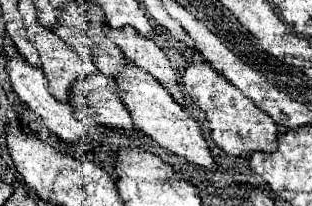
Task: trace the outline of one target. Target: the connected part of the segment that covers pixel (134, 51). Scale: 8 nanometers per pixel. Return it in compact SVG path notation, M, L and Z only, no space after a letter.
M107 27L105 31L107 37L123 51L123 55L133 65L151 73L165 89L169 89L175 95L175 85L179 85L175 71L171 69L165 53L151 39L141 37L133 27L123 27L123 29Z

